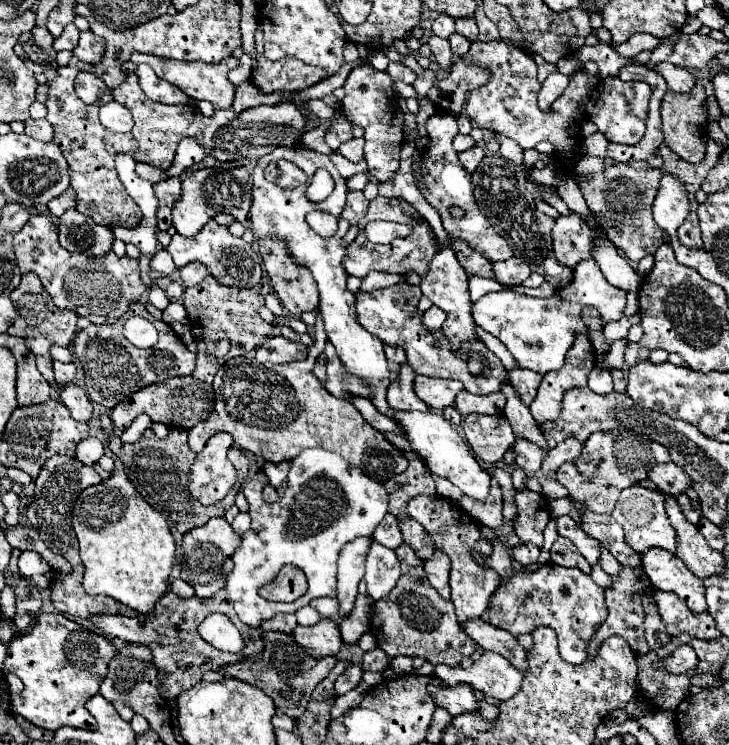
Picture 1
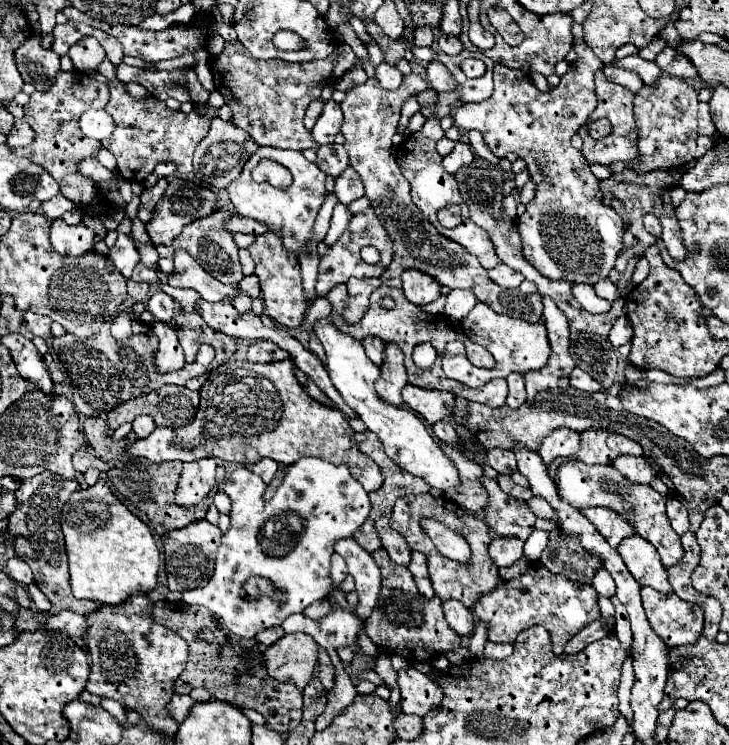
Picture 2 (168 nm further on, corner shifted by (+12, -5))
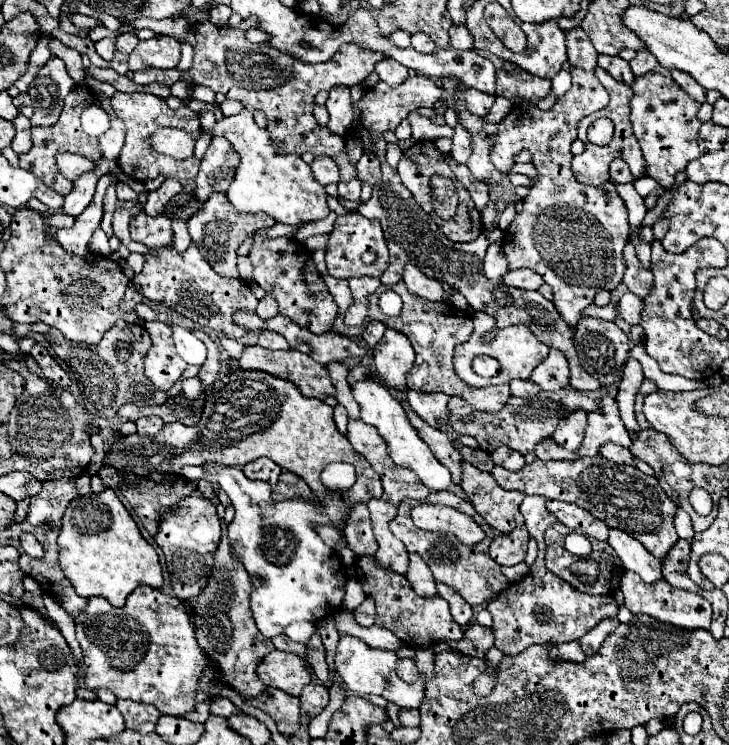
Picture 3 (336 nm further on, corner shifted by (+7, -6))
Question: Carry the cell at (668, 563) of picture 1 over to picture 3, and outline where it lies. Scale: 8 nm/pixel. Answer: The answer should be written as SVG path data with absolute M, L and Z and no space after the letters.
M611 530L609 544L617 552L625 570L637 572L649 584L663 578L661 576L661 562L633 536L625 534L623 530Z

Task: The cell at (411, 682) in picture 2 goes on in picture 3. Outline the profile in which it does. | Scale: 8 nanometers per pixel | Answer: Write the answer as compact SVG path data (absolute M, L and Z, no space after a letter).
M397 660L397 676L405 680L407 684L413 680L419 680L419 672L413 660Z

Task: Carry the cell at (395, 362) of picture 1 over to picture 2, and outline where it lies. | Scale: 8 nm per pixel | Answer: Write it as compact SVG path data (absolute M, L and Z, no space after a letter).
M366 337L362 339L362 347L366 349L366 355L380 365L382 363L382 351L384 351L384 341L380 337Z

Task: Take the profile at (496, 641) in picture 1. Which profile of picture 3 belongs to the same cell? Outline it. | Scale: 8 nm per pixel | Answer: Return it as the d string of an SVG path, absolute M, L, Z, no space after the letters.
M437 584L437 592L441 598L445 598L451 606L451 616L455 618L455 622L461 626L461 628L467 628L473 620L473 608L449 586L445 584Z

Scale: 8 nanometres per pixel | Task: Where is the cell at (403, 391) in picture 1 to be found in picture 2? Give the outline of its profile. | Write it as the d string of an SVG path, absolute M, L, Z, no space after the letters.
M386 343L384 347L384 361L380 365L380 377L376 381L376 391L378 395L396 405L402 407L402 389L404 385L408 385L408 377L406 377L406 367L404 367L404 353L400 351L400 347L396 347L394 343Z

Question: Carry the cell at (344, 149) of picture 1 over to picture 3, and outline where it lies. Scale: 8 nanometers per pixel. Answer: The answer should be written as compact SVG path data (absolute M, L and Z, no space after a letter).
M317 156L311 164L311 170L313 170L315 178L325 186L339 182L337 164L333 164L333 160L329 160L329 156Z

